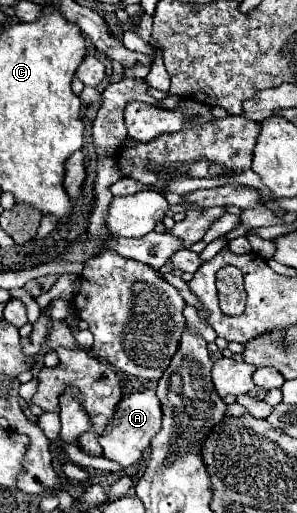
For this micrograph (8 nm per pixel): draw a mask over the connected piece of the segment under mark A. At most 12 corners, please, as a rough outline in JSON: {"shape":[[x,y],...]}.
{"shape":[[155,390],[123,396],[99,438],[103,456],[135,464],[161,430]]}

